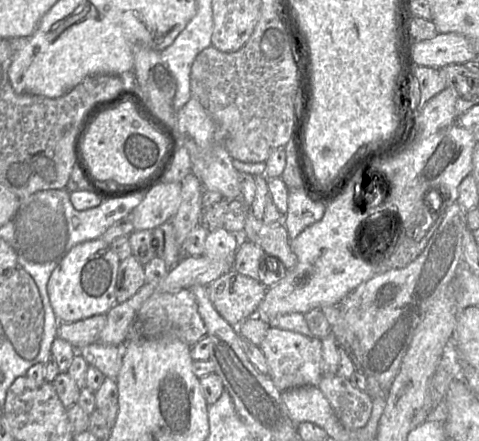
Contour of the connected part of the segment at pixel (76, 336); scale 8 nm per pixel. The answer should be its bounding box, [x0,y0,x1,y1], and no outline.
[57,314,106,351]

